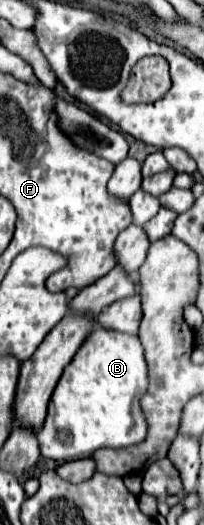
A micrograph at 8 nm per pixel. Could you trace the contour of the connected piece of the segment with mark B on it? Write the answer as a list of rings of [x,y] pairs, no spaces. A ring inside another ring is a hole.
[[[93,329],[89,341],[77,349],[73,361],[65,367],[43,427],[37,433],[41,455],[65,463],[71,459],[91,457],[101,447],[129,447],[145,437],[145,421],[141,423],[139,399],[147,387],[147,369],[139,337],[113,333],[111,329]]]

